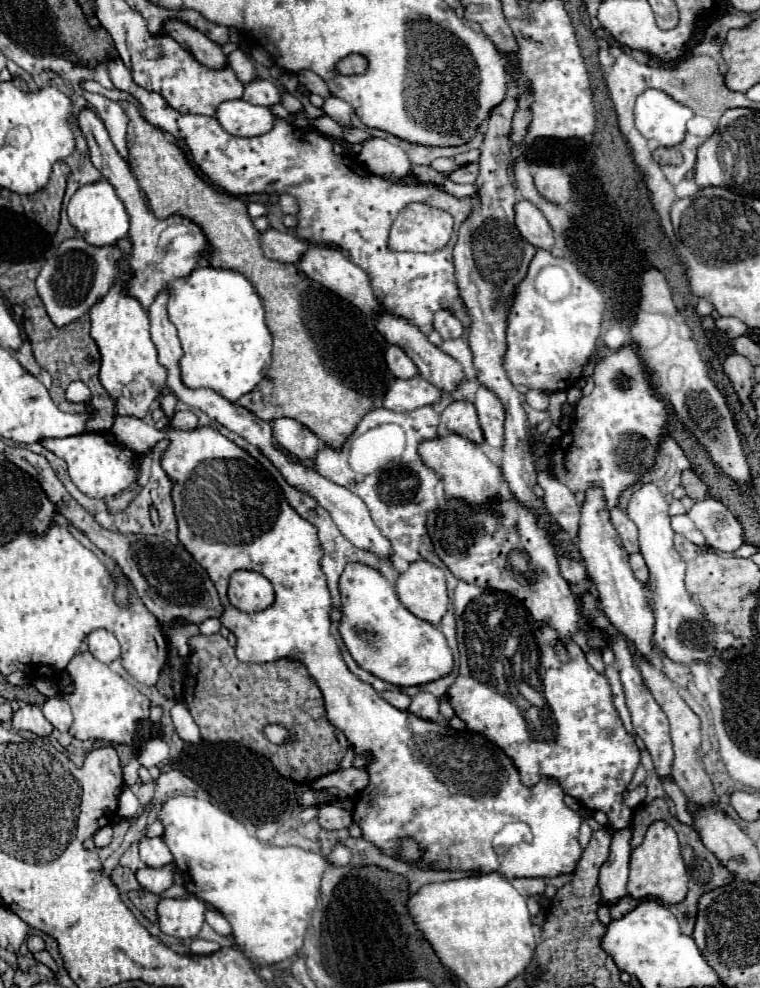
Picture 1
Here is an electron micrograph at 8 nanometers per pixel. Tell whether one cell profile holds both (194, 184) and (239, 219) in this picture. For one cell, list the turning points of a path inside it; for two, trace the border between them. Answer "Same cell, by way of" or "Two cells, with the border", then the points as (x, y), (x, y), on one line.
Same cell, by way of (211, 205)

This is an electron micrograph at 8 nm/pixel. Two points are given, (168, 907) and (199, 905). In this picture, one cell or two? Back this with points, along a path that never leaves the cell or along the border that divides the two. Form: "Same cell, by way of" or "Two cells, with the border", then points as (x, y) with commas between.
Same cell, by way of (183, 905)

